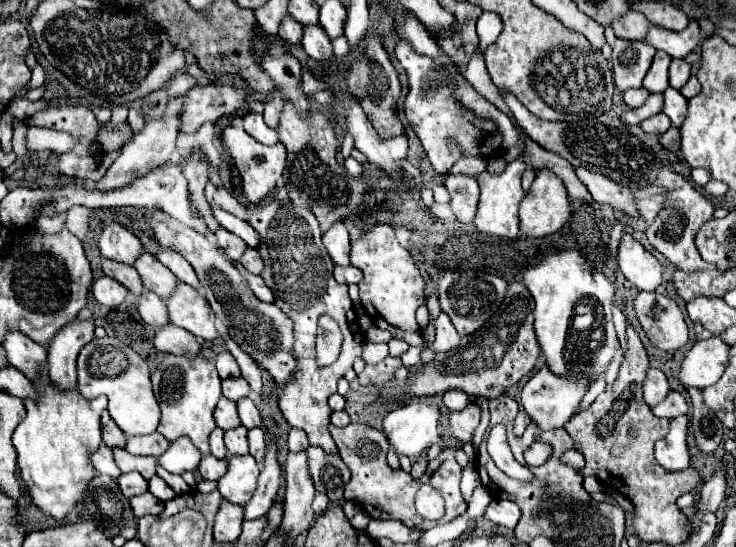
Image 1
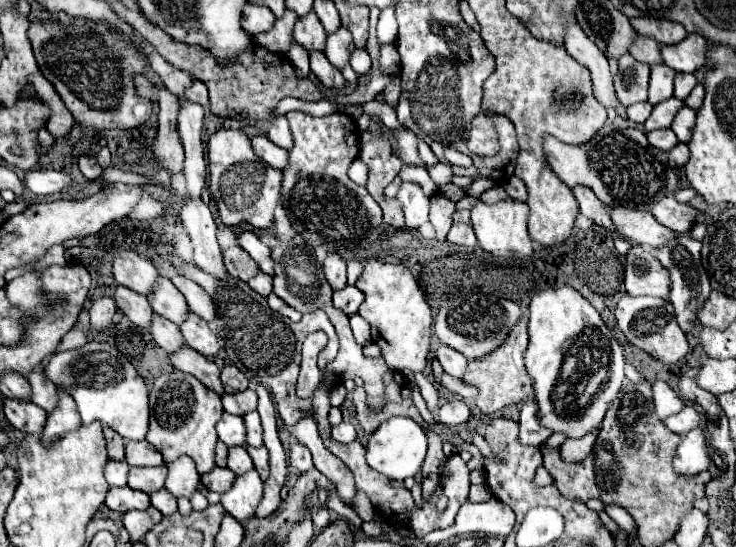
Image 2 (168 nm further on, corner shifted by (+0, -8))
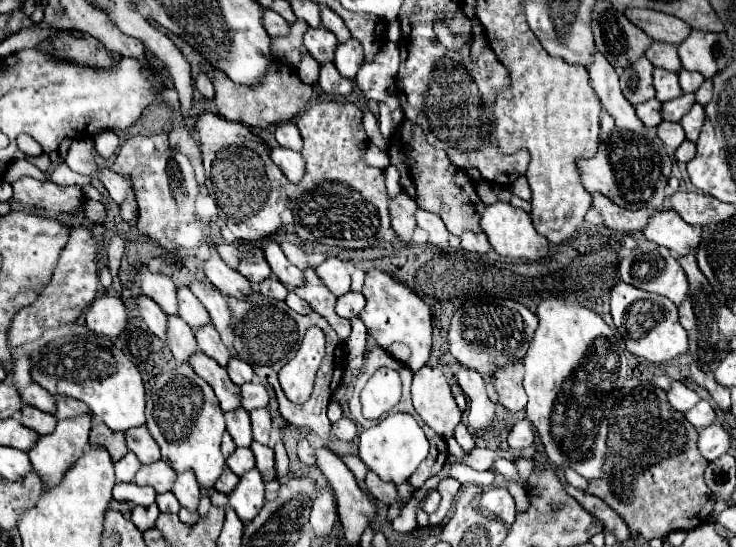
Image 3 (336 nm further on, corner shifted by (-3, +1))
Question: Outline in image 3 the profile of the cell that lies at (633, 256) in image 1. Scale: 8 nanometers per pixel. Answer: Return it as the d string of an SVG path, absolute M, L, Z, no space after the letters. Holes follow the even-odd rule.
M645 243L643 247L635 247L621 263L619 263L619 275L625 283L643 289L643 291L651 291L651 293L659 293L669 297L673 303L681 303L687 295L687 277L679 265L679 261L673 257L673 253L669 253L669 249L659 247L655 243Z

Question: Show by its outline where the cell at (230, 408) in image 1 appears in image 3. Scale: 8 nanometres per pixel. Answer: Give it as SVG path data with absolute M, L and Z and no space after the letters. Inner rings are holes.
M235 409L235 411L227 411L225 413L225 423L227 423L227 431L233 437L233 441L237 443L237 447L249 447L253 437L251 437L251 419L249 413L245 409Z

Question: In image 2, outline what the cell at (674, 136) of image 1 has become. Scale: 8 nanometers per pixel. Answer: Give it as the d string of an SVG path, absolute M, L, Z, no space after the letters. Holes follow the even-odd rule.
M678 144L678 146L674 146L670 152L670 166L672 168L682 168L686 162L688 162L688 158L690 158L690 150L688 150L688 146L686 144Z

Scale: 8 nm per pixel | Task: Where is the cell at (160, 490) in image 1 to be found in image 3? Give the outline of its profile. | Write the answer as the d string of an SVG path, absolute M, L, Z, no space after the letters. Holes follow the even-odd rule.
M171 491L157 495L157 507L161 509L161 513L179 513L179 509L181 509L177 497Z

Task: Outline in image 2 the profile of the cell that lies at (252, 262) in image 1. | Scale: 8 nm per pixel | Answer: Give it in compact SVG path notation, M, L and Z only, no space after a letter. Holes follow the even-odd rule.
M260 272L260 274L254 276L248 284L250 284L252 290L256 290L256 292L258 292L260 296L264 296L264 298L272 294L272 278L270 278L268 274L262 274L262 272Z

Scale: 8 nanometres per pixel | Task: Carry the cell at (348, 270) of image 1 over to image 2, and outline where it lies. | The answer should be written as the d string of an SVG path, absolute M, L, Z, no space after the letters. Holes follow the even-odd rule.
M346 286L346 290L334 292L334 308L342 310L346 316L352 316L358 312L358 306L362 304L364 294L356 286Z

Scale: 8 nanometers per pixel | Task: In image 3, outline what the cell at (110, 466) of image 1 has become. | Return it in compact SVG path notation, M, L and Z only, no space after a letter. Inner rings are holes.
M127 453L123 459L115 461L113 467L115 467L117 481L127 481L127 483L129 483L129 481L133 481L133 477L135 477L137 469L141 467L141 463L139 463L139 459L135 457L135 453Z

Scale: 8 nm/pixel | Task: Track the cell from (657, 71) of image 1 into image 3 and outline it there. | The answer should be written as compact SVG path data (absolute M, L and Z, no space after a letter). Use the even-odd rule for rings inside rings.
M657 67L653 71L653 87L657 91L657 99L663 103L663 101L669 101L677 95L681 95L681 87L679 87L679 81L677 81L677 75L673 71L667 71L667 69L661 69Z

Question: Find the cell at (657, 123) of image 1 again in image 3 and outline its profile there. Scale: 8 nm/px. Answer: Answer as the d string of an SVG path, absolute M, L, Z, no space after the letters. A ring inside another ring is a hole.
M661 121L657 125L657 135L659 139L665 143L667 149L675 151L683 141L685 141L685 133L683 133L683 127L679 123L667 123L667 121Z

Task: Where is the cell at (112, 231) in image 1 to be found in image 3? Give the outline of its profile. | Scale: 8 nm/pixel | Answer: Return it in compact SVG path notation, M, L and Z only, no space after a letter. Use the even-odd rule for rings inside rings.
M147 265L139 267L137 277L141 281L141 291L157 301L157 305L167 313L167 315L177 315L177 297L175 297L175 283L171 277L163 273L153 273L149 271Z

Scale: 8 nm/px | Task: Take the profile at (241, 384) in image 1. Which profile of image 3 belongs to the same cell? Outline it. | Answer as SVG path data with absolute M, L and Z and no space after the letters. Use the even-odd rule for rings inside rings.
M257 381L241 385L241 407L243 409L251 411L257 407L265 407L267 403L269 403L269 395L267 395L265 385L261 385Z

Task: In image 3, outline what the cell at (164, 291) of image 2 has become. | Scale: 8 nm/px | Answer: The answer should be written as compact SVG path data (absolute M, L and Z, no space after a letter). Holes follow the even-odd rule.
M177 287L177 301L179 301L179 317L191 325L191 329L207 325L211 319L201 305L201 301L189 291L189 287Z

